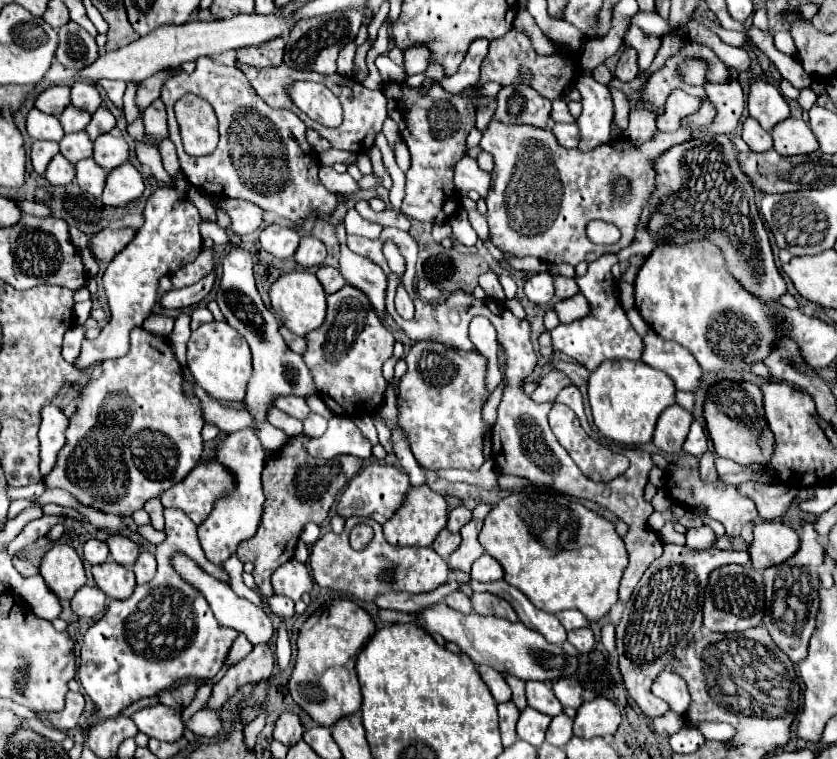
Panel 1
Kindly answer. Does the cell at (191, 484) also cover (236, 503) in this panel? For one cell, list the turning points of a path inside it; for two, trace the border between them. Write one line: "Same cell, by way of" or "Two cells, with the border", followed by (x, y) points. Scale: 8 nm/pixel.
Two cells, with the border (197, 524), (208, 518), (208, 515), (214, 510), (215, 504), (221, 498), (235, 492), (235, 474), (225, 465), (222, 465), (215, 456)

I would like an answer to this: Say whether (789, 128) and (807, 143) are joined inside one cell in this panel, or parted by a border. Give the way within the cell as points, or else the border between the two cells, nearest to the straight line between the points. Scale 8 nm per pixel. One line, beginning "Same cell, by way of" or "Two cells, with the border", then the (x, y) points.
Same cell, by way of (794, 139)

